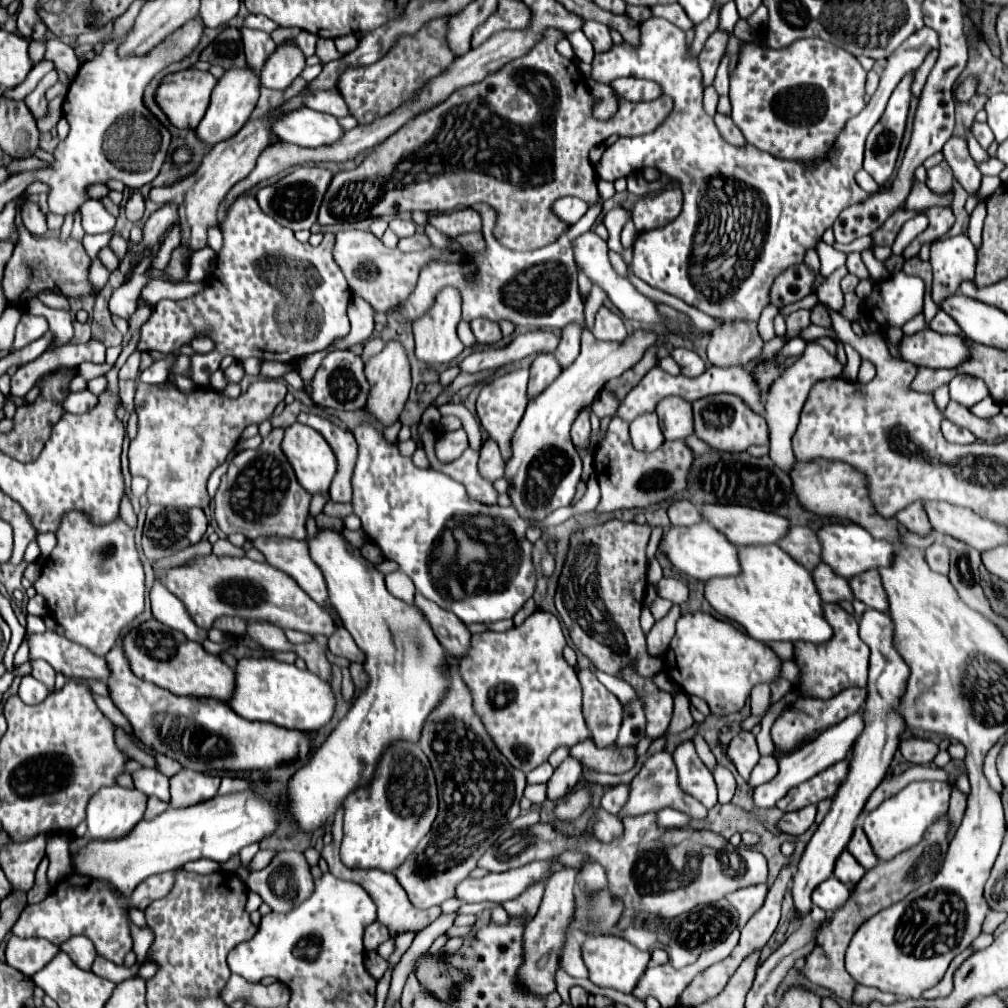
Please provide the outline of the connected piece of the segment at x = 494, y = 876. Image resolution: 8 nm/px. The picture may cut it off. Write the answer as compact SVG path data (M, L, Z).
M534 861L530 865L510 869L508 873L488 873L482 879L466 879L456 885L456 899L464 903L482 903L494 901L504 903L518 897L532 881L550 877L548 861Z

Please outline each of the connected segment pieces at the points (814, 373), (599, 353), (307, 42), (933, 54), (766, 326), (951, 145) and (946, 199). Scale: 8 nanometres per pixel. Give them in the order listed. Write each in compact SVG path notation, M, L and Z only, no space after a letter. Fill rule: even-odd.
M808 341L800 359L794 365L786 367L784 373L770 385L768 395L766 395L768 399L766 399L766 415L764 415L768 429L770 429L770 459L786 473L790 473L796 465L796 457L792 451L792 437L794 437L794 431L800 421L800 411L802 411L800 407L804 405L810 387L816 381L822 381L828 377L838 377L842 373L842 369L844 367L838 363L838 359L834 355L830 355L822 345Z
M584 331L582 351L576 361L528 403L528 409L512 437L512 461L506 463L506 477L512 481L512 505L522 517L540 521L554 509L570 505L582 475L582 459L570 441L570 427L574 419L580 409L594 401L608 379L620 377L626 369L638 363L654 341L656 335L648 331L636 331L634 335L628 335L624 343L598 341L592 333Z
M300 31L300 35L296 35L296 37L292 37L292 39L288 39L292 45L296 45L306 57L310 57L310 55L314 55L314 49L316 49L316 35L312 35L312 33L306 33L306 31Z
M930 51L928 57L924 59L922 67L918 67L916 77L914 77L914 85L912 85L912 93L914 97L919 97L921 95L924 85L926 85L926 79L928 79L928 75L930 75L930 71L932 71L936 59L938 59L938 51Z
M768 305L762 311L762 317L758 321L758 333L760 333L764 343L768 343L768 341L772 341L776 337L776 333L774 333L774 317L776 315L778 315L778 307L774 307L774 305Z
M950 137L950 141L944 145L942 153L944 153L946 163L952 167L954 177L960 181L960 185L968 191L970 197L974 197L978 203L982 203L984 199L978 195L982 175L976 169L976 163L968 153L966 143L962 139L958 139L958 137Z
M914 177L904 208L911 211L922 211L933 206L950 207L953 197L954 190L938 195L932 193L925 183L917 181Z

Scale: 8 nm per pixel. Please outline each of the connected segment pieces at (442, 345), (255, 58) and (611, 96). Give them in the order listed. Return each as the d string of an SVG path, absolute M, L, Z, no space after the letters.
M444 289L438 293L438 299L434 303L434 309L430 309L424 317L412 321L414 327L414 339L416 339L416 359L426 363L428 367L434 365L446 365L454 357L458 357L464 349L462 341L456 335L456 325L460 321L460 293L456 289Z
M240 29L242 39L244 39L244 53L246 53L246 63L248 67L260 75L266 59L276 51L276 43L268 33L254 31L254 29Z
M588 79L588 87L590 93L594 97L594 117L598 117L600 121L608 121L610 117L614 117L614 113L618 111L618 97L614 93L614 89L606 83L598 83L594 79Z

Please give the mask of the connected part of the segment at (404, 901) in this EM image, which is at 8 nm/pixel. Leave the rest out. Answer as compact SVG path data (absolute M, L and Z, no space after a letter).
M338 835L334 837L334 841L330 845L326 845L322 849L322 857L326 859L326 863L330 867L330 873L334 877L340 877L340 879L346 879L346 881L354 881L354 883L358 883L358 885L362 885L366 889L366 893L372 897L372 901L378 907L378 921L384 923L390 929L392 937L396 937L402 931L420 931L440 915L440 907L432 907L432 909L426 909L426 911L416 909L410 903L406 891L402 889L402 885L398 883L398 879L392 873L380 871L380 869L350 869L350 867L346 867L340 861L340 837Z

